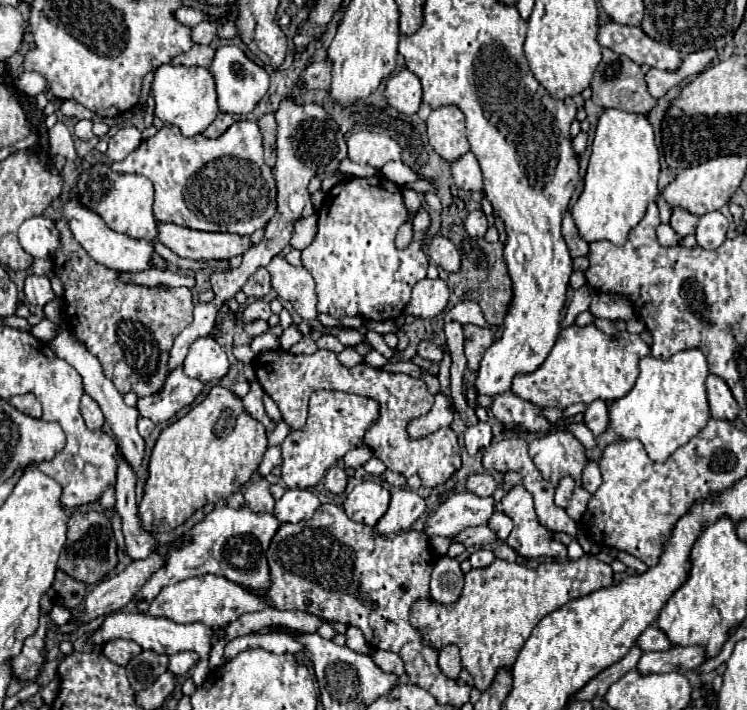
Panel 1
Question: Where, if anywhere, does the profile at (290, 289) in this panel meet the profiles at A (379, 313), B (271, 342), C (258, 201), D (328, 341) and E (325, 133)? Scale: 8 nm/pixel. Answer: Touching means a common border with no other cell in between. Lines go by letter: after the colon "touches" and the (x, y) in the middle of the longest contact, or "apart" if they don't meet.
A: touches (314, 286)
B: apart
C: apart
D: apart
E: touches (271, 259)

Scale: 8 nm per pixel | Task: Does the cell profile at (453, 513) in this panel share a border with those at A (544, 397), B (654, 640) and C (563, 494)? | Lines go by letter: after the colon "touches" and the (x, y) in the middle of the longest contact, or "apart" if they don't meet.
A: apart
B: apart
C: apart

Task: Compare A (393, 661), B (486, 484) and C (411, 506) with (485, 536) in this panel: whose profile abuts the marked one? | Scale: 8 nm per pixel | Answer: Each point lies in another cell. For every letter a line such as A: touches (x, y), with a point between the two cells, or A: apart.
A: apart
B: apart
C: apart

